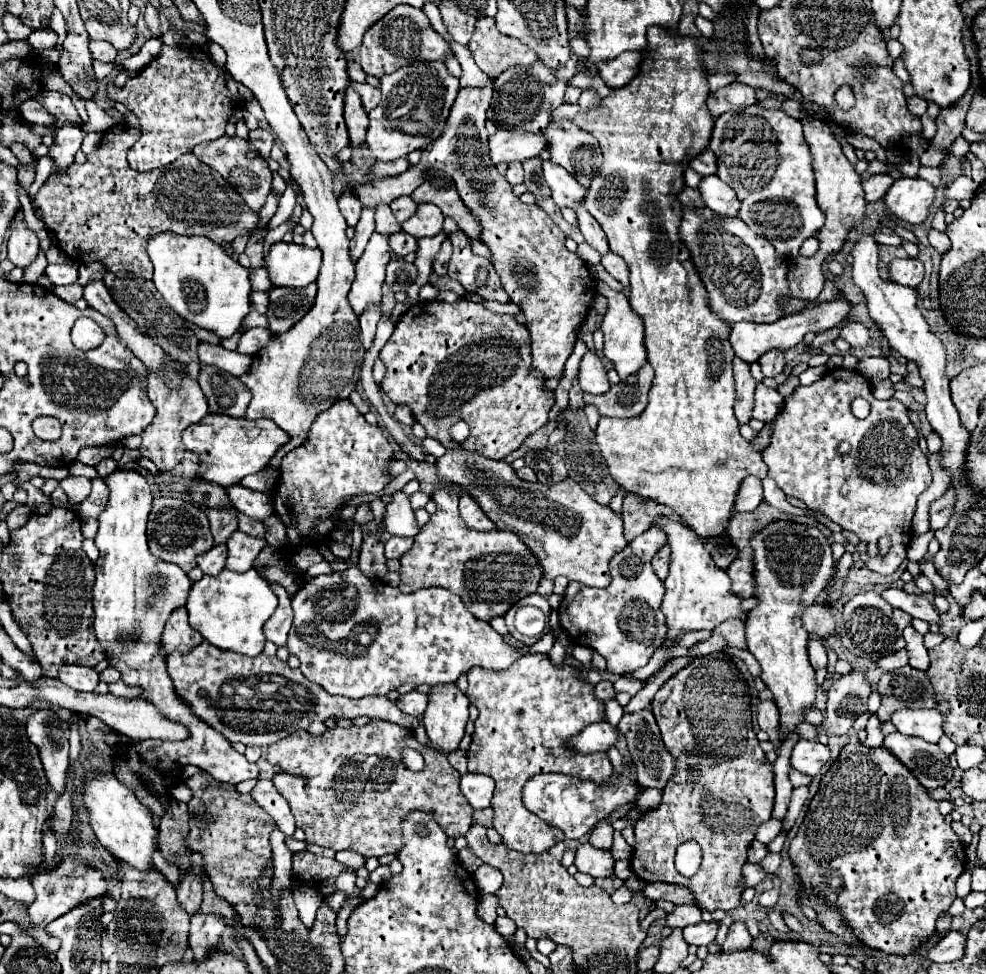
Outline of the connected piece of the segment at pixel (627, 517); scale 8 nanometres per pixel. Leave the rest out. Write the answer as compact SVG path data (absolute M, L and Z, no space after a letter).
M627 494L623 500L623 522L625 522L625 538L631 542L635 536L643 534L647 528L659 522L659 518L671 518L679 520L679 514L673 512L669 506L657 504L657 502L643 502L635 494Z

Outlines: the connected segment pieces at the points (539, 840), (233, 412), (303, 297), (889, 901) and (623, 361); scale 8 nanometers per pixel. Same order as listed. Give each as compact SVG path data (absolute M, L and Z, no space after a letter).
M535 652L535 654L521 656L519 662L515 662L507 670L475 668L475 670L471 670L471 674L467 674L467 678L469 678L467 696L469 696L469 702L473 706L477 706L477 710L479 710L479 718L475 720L475 734L473 734L471 746L467 750L469 772L481 772L495 780L495 794L491 800L493 828L501 834L503 844L511 850L545 852L551 846L565 840L563 832L555 830L553 826L547 826L541 818L535 818L535 814L531 814L527 808L523 808L521 790L531 776L543 774L543 772L561 772L561 774L571 774L571 776L593 780L593 782L607 782L607 778L611 776L613 766L609 762L607 752L595 752L595 754L583 756L583 754L573 754L565 746L567 738L579 734L579 730L583 730L585 726L603 720L603 702L593 696L591 684L585 684L577 678L577 672L581 672L581 670L567 666L567 664L563 668L557 668L551 664L547 654Z
M203 364L199 370L199 386L207 396L209 410L213 414L227 414L233 418L245 416L251 392L239 382L237 376L231 376L215 366Z
M317 284L307 288L271 288L269 290L269 330L273 334L283 334L293 328L313 306L317 296Z
M851 740L849 744L845 744L843 750L839 752L837 760L823 774L819 790L813 796L813 800L809 804L809 810L805 814L805 820L799 826L797 836L791 840L789 856L791 856L793 864L797 866L797 876L801 878L801 882L807 888L815 890L815 894L819 894L825 902L831 902L831 906L839 908L843 912L843 916L847 918L849 926L855 930L857 938L861 938L861 942L865 942L865 945L870 948L902 957L909 956L909 954L917 954L919 948L935 934L935 920L955 900L955 880L965 870L965 850L963 850L963 844L959 842L957 834L951 830L951 826L941 816L939 804L927 794L927 788L923 788L917 782L917 778L911 774L911 770L907 770L907 766L903 766L903 762L899 762L885 746L869 748L863 742L859 742L859 740Z
M599 282L599 292L609 300L609 310L607 310L603 326L601 326L603 338L605 338L603 354L607 360L613 362L613 368L617 370L621 381L624 381L627 376L635 374L647 362L647 350L643 344L643 336L645 336L643 334L643 320L639 316L635 316L635 312L629 306L629 300L623 292L615 292L603 282Z

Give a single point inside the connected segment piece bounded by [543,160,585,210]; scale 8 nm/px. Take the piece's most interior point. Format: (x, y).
(567, 192)

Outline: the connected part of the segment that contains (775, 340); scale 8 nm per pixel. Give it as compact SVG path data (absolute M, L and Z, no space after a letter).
M835 298L831 302L821 302L821 304L809 304L807 310L801 310L799 314L791 314L791 316L783 316L771 324L757 324L757 322L737 322L731 326L731 344L735 344L735 354L737 358L741 358L745 364L753 364L757 362L765 352L769 350L789 350L793 346L797 346L803 336L807 332L823 332L829 330L833 326L837 326L851 310L851 304L847 302L847 298Z

